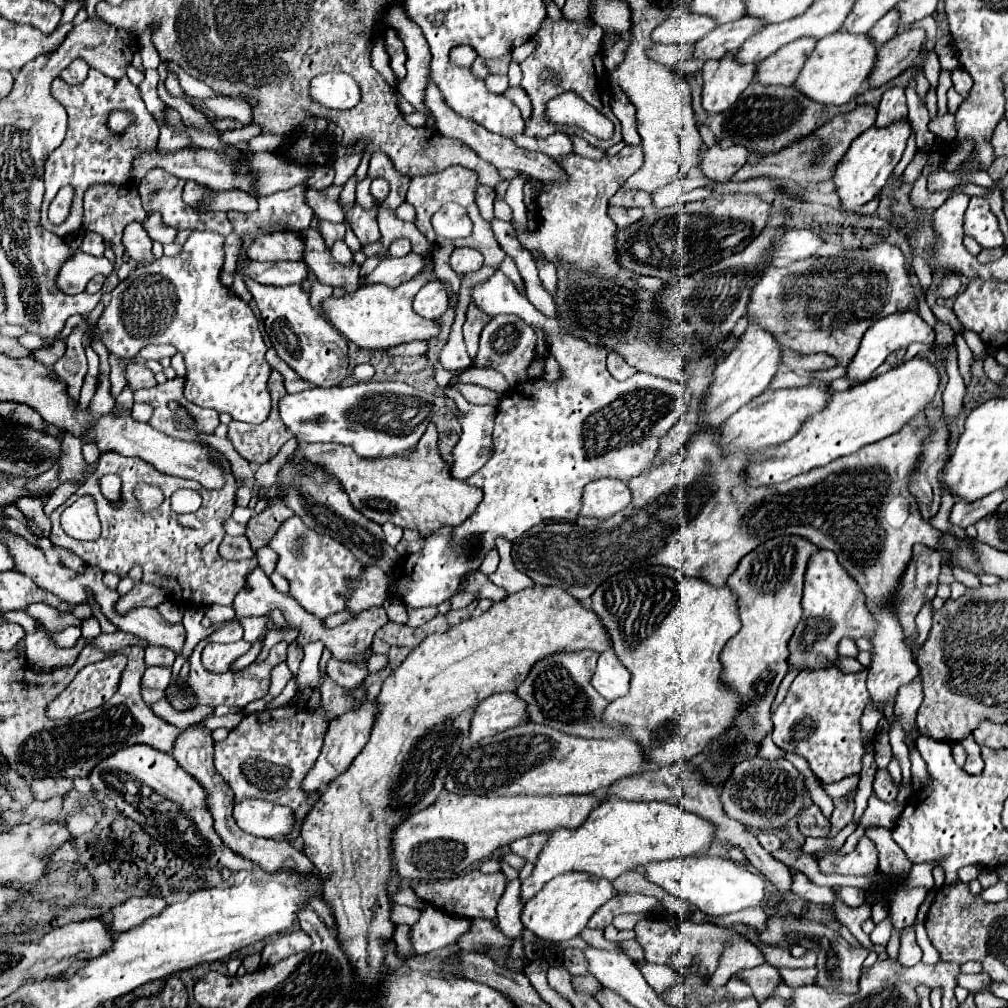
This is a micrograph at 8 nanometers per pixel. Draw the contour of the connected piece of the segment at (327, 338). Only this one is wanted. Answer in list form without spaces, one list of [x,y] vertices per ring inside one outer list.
[[[243,278],[253,300],[263,316],[267,336],[277,350],[279,358],[285,360],[301,378],[313,382],[315,386],[339,386],[347,376],[347,342],[343,336],[331,328],[327,318],[321,318],[309,306],[309,294],[301,286],[263,286]]]

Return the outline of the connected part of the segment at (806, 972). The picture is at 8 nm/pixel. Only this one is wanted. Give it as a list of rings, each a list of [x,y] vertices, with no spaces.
[[[779,968],[781,978],[787,986],[791,986],[793,990],[801,988],[801,986],[813,986],[815,978],[817,978],[817,970],[815,968],[799,968],[799,970],[791,970],[791,968]]]

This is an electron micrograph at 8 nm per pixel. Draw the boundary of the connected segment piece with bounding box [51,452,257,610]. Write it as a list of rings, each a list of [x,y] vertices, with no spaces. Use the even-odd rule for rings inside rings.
[[[105,452],[97,470],[85,480],[85,484],[51,514],[53,534],[51,542],[59,544],[63,548],[73,550],[77,556],[83,558],[87,566],[99,566],[103,572],[119,574],[121,578],[127,576],[127,572],[137,564],[143,568],[143,582],[159,586],[167,592],[169,600],[175,600],[183,610],[189,608],[207,608],[211,604],[225,604],[231,606],[235,594],[245,586],[245,574],[251,570],[251,566],[257,566],[257,560],[253,562],[225,562],[221,560],[217,548],[225,536],[223,522],[231,516],[235,508],[235,492],[237,492],[237,480],[233,474],[227,474],[227,482],[219,490],[205,490],[199,488],[201,484],[195,480],[183,480],[167,474],[159,474],[159,470],[151,468],[149,462],[143,462],[141,458],[127,458],[121,454]],[[105,474],[117,474],[121,478],[121,500],[119,504],[107,500],[101,494],[99,480]],[[139,482],[149,482],[151,486],[159,486],[165,494],[165,500],[159,508],[139,514],[135,510],[135,498],[133,498],[133,486]],[[179,488],[197,488],[203,496],[201,508],[189,516],[189,526],[183,524],[183,516],[175,514],[169,508],[169,496],[173,490]],[[91,494],[97,500],[99,508],[99,520],[101,520],[101,536],[91,542],[75,540],[67,536],[61,530],[59,516],[69,506],[69,502],[77,500],[79,496]]]

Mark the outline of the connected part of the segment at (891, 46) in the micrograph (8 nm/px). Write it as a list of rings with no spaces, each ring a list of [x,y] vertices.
[[[923,28],[901,30],[891,42],[885,42],[879,48],[875,70],[869,76],[871,86],[883,86],[891,78],[897,78],[899,74],[903,74],[919,56],[923,42],[925,42]]]

